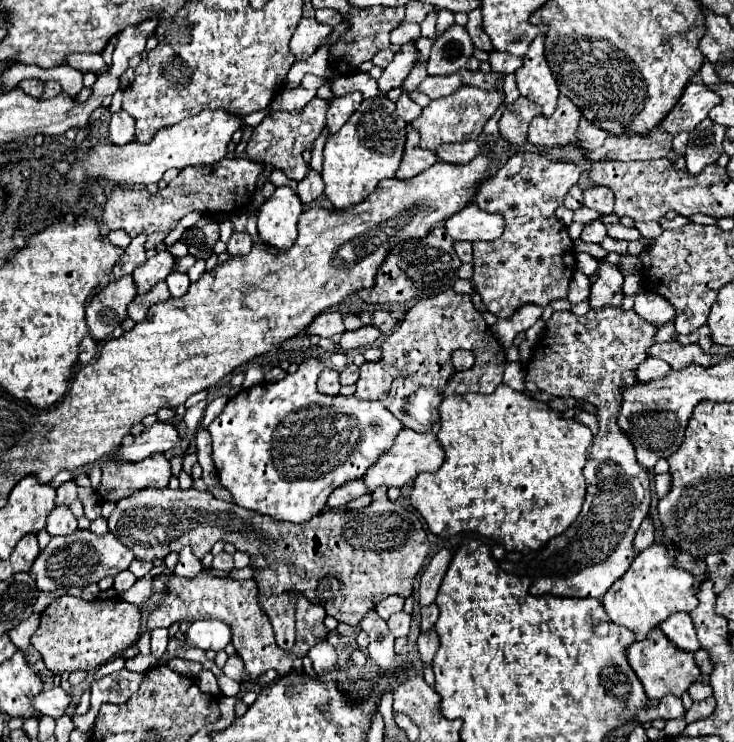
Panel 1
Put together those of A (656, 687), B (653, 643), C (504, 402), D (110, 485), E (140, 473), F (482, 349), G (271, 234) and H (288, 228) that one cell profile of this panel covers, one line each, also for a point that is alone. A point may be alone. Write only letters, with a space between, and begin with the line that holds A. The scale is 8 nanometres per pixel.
A B
C
D E
F
G H

